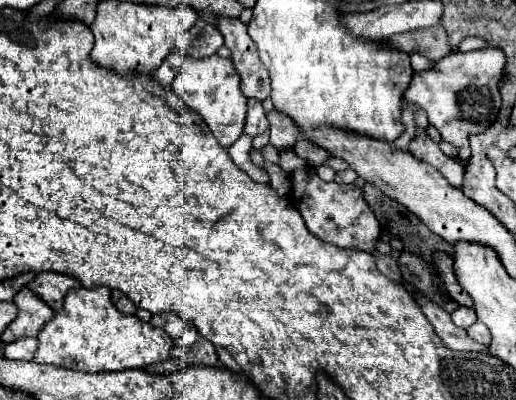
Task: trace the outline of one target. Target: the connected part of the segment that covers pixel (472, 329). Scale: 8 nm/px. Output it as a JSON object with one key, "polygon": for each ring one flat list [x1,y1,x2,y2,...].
{"polygon":[[481,322,471,324,471,326,467,328,467,334,480,344,489,346,491,343,491,332,489,332,489,328,485,328,485,324,481,324]]}

